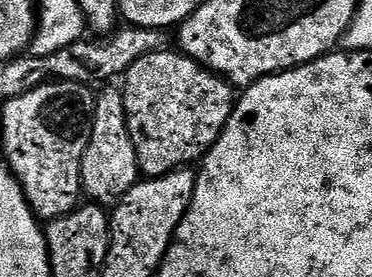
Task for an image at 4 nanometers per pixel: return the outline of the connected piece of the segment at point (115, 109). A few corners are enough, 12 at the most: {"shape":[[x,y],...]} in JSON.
{"shape":[[124,92],[96,94],[80,165],[85,199],[121,203],[141,181]]}

